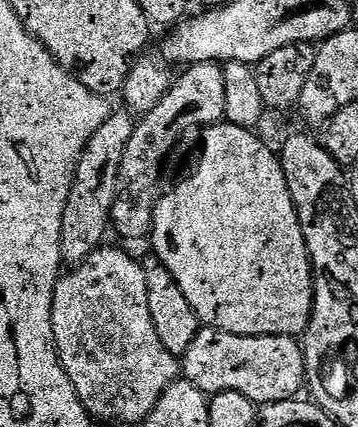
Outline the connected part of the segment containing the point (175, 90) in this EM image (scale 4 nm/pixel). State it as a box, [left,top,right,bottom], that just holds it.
[121,61,226,178]

